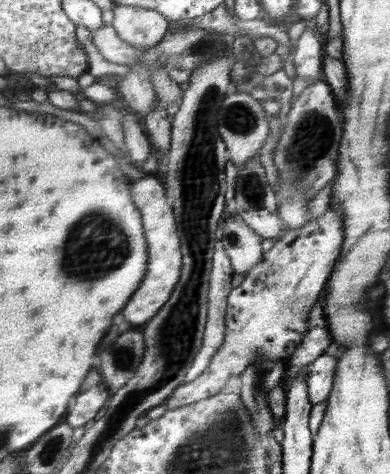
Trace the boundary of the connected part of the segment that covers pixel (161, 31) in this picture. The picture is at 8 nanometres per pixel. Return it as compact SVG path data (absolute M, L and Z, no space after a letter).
M120 5L114 12L115 20L113 26L118 30L119 36L128 41L128 43L136 45L136 47L138 47L139 50L143 50L143 52L149 50L150 47L160 44L172 30L172 22L168 21L168 18L158 10Z

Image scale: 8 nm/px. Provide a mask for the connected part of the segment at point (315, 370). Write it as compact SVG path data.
M328 354L319 356L311 362L309 374L309 399L313 404L328 400L333 392L334 377L337 376L337 364L340 358Z

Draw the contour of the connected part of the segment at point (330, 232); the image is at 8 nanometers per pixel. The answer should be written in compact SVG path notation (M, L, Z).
M328 205L326 211L318 219L309 220L302 228L285 229L283 235L265 252L264 260L249 270L247 279L233 289L229 298L227 312L227 337L224 346L216 354L208 370L193 383L184 383L177 392L167 400L167 410L178 410L180 407L206 400L222 392L222 388L232 380L232 376L240 376L246 368L253 364L254 357L266 357L274 361L290 358L307 332L309 313L319 298L320 292L327 284L331 273L336 268L345 242L345 218L340 209Z

